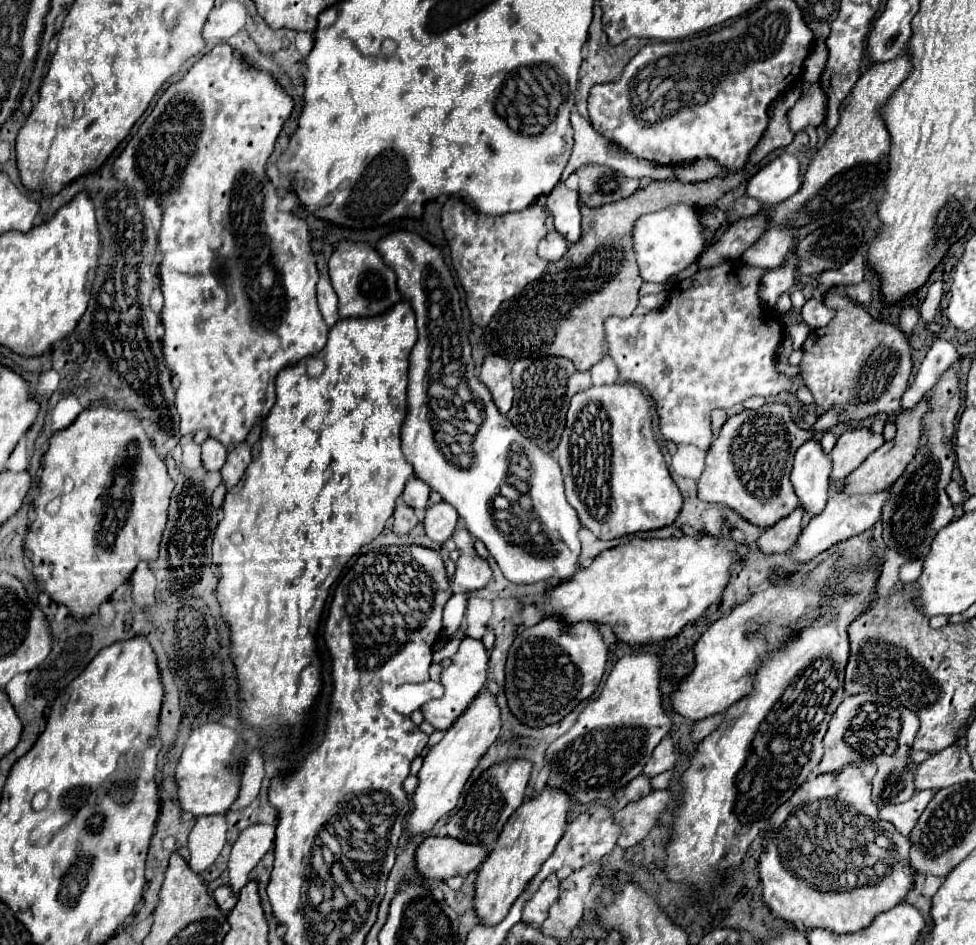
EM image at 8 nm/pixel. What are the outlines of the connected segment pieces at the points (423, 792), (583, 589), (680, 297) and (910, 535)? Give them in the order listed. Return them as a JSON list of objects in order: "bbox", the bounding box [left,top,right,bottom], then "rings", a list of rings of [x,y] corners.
[{"bbox":[408,686,500,834],"rings":[[[484,686],[478,698],[470,702],[470,706],[456,718],[456,722],[444,732],[444,738],[430,748],[424,758],[424,766],[418,772],[418,788],[412,796],[414,810],[408,820],[408,828],[412,834],[420,834],[430,830],[444,814],[448,814],[456,804],[460,794],[464,792],[464,782],[474,770],[478,758],[490,748],[490,744],[498,738],[500,732],[500,710],[496,696]]]},{"bbox":[546,532,740,644],"rings":[[[724,532],[724,536],[722,538],[716,538],[716,536],[710,536],[710,534],[704,534],[704,536],[700,536],[700,538],[696,538],[696,536],[680,536],[680,538],[666,538],[666,540],[662,540],[662,538],[648,538],[648,540],[638,540],[638,538],[634,538],[634,540],[630,540],[630,542],[626,542],[626,544],[620,544],[620,546],[616,546],[616,548],[610,548],[610,550],[604,550],[602,554],[598,554],[596,558],[594,558],[594,562],[588,566],[588,568],[578,568],[578,572],[574,574],[574,578],[570,578],[570,580],[566,580],[566,582],[562,582],[558,588],[554,588],[552,592],[550,592],[550,604],[548,604],[548,608],[546,608],[546,616],[552,616],[552,614],[558,614],[558,616],[562,616],[566,622],[570,622],[570,624],[576,624],[576,622],[584,622],[584,620],[592,620],[592,622],[596,622],[596,624],[610,624],[612,626],[612,630],[614,630],[614,634],[618,636],[618,640],[624,640],[626,644],[648,644],[648,642],[660,642],[660,640],[664,640],[664,638],[672,638],[674,634],[678,634],[688,622],[694,622],[694,620],[698,620],[698,618],[702,618],[708,610],[710,610],[710,606],[712,604],[718,604],[720,602],[720,598],[722,598],[722,590],[726,588],[726,582],[730,580],[730,566],[738,560],[740,556],[738,556],[738,552],[736,552],[736,542],[732,540],[732,536],[728,534],[728,532]]]},{"bbox":[604,262,796,450],"rings":[[[730,262],[704,268],[692,278],[676,284],[662,308],[630,318],[610,316],[604,322],[608,354],[614,358],[620,378],[624,382],[638,382],[650,392],[660,416],[662,436],[666,440],[674,444],[694,444],[700,450],[708,450],[714,440],[710,418],[712,410],[730,408],[750,396],[776,398],[780,392],[792,388],[796,376],[782,374],[776,368],[776,354],[784,338],[784,324],[776,312],[762,306],[756,294],[762,274],[762,268]]]},{"bbox":[882,368,960,560],"rings":[[[948,368],[942,378],[938,380],[938,384],[930,390],[930,412],[924,416],[924,432],[922,432],[922,440],[920,440],[920,448],[916,452],[916,456],[912,458],[912,462],[906,466],[904,474],[896,480],[894,488],[892,488],[892,498],[888,500],[888,504],[884,506],[882,512],[882,524],[884,524],[884,542],[890,550],[896,550],[900,554],[904,554],[910,560],[924,560],[926,554],[930,552],[930,544],[934,540],[934,536],[938,534],[940,528],[944,528],[952,516],[954,516],[954,508],[952,502],[946,496],[946,486],[952,482],[952,470],[954,470],[954,452],[952,452],[952,444],[950,438],[954,434],[954,418],[956,412],[960,410],[960,388],[958,388],[958,374],[952,368]]]}]

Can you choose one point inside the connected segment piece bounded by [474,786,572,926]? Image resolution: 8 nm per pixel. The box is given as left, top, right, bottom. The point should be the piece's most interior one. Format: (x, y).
(533, 831)

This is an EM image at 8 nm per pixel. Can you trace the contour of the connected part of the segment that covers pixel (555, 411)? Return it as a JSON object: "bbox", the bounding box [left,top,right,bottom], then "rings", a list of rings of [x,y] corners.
{"bbox":[508,356,590,452],"rings":[[[544,356],[544,358],[520,358],[512,366],[514,378],[514,404],[508,412],[510,422],[538,448],[552,452],[566,426],[566,410],[570,398],[590,386],[590,372],[578,372],[568,358]]]}

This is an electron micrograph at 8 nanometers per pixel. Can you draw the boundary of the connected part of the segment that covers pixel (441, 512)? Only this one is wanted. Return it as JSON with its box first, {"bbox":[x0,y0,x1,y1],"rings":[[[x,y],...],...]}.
{"bbox":[424,502,458,544],"rings":[[[438,502],[426,510],[424,516],[426,534],[430,540],[438,544],[444,544],[454,534],[456,524],[458,524],[458,512],[448,502]]]}

